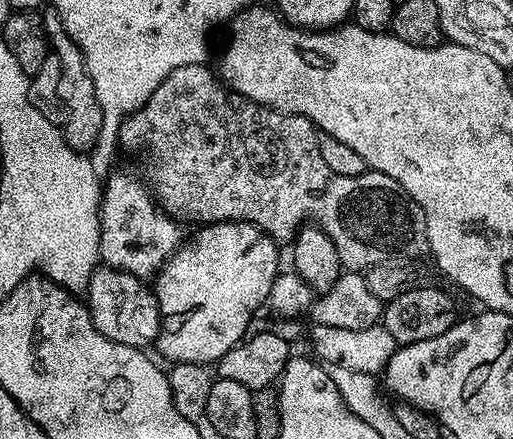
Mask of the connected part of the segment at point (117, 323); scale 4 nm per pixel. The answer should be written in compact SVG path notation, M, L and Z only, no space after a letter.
M96 267L89 286L85 290L85 303L91 309L93 326L105 338L121 342L125 346L146 349L159 338L161 309L154 291L142 288L140 277L116 268Z

